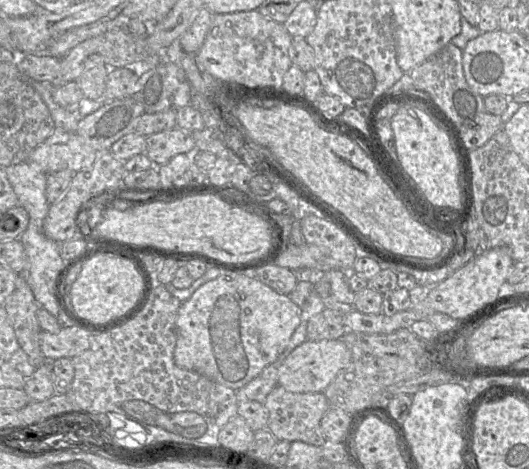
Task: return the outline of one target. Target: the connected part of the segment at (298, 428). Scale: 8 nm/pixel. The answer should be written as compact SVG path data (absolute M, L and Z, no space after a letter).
M277 385L263 403L268 413L267 429L278 441L302 441L317 447L322 447L326 438L321 430L321 419L330 408L323 392L293 393Z

